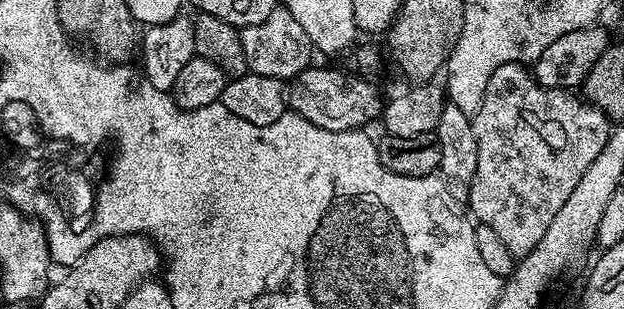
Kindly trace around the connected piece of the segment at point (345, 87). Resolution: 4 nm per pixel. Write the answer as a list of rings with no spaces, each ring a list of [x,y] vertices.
[[[309,65],[302,73],[292,76],[286,87],[286,103],[295,114],[306,117],[314,125],[331,131],[355,131],[367,128],[381,118],[380,91],[359,74],[347,75],[336,67]]]

